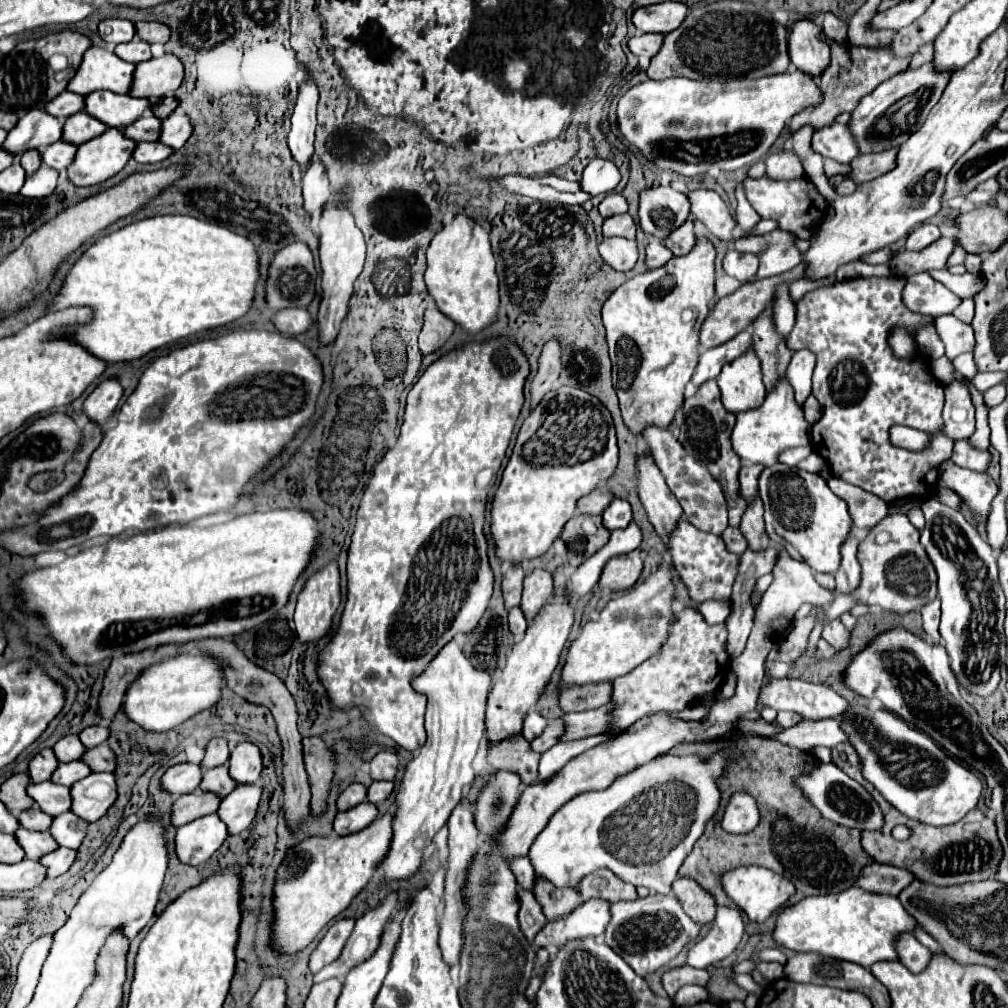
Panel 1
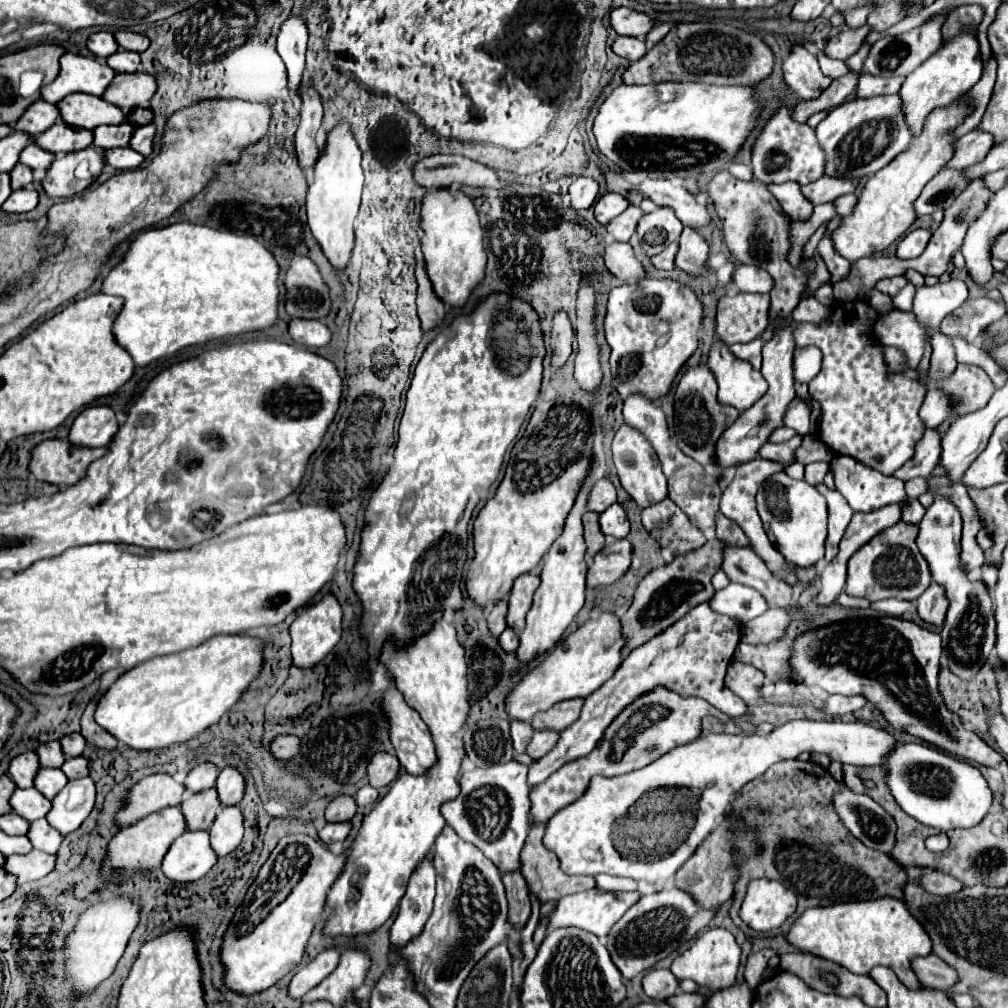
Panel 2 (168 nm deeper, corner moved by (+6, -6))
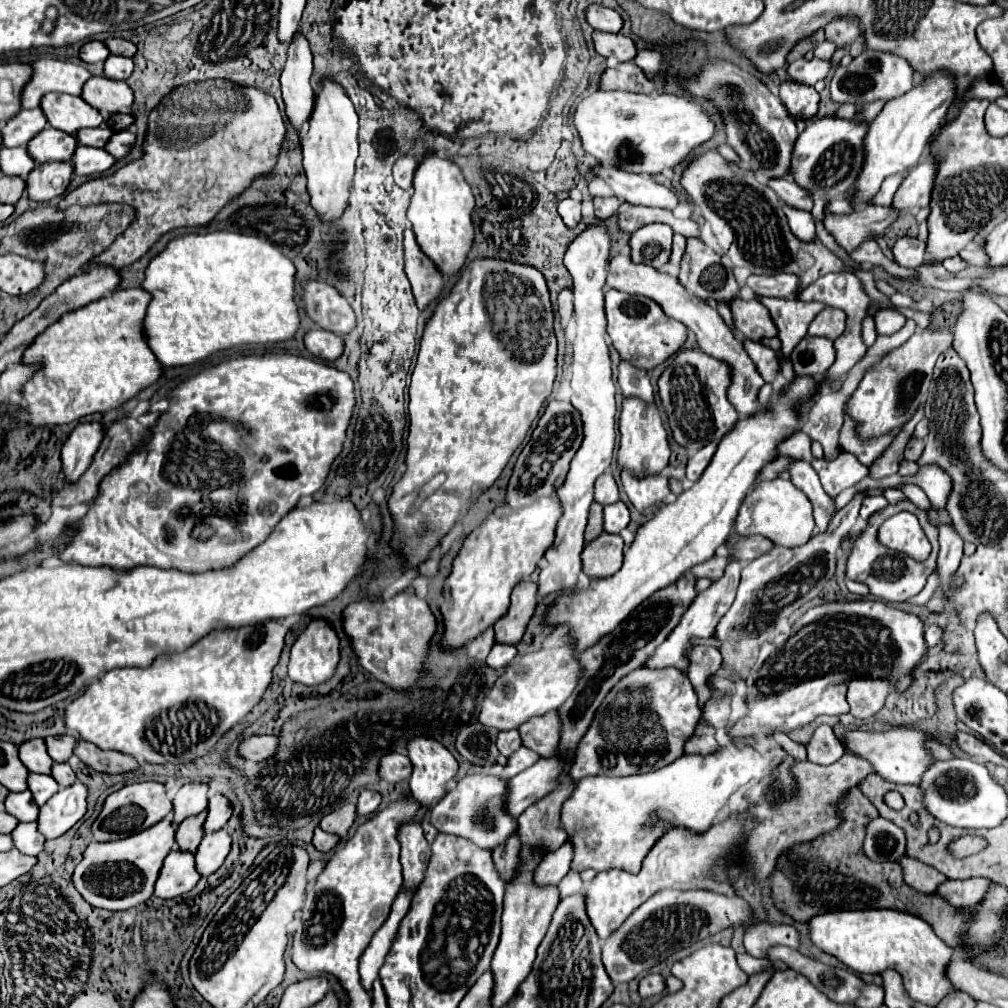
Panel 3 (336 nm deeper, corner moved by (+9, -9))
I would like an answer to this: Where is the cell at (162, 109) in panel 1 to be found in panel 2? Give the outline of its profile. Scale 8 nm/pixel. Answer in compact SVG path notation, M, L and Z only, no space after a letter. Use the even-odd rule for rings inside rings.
M135 108L133 112L129 112L127 114L127 120L129 120L129 124L135 124L135 126L141 126L141 124L147 124L147 122L151 122L151 118L153 118L153 112L149 110L149 108Z

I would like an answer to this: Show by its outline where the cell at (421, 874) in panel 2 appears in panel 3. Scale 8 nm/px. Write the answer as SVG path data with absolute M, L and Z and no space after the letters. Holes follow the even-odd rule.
M406 823L398 831L398 841L402 845L402 867L404 867L404 885L402 891L416 893L430 861L430 845L422 835L418 823Z

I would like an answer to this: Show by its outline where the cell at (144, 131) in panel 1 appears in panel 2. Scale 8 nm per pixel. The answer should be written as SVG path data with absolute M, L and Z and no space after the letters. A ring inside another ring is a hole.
M121 122L117 126L97 126L93 130L93 146L103 150L127 146L131 132L133 132L133 126L129 122Z

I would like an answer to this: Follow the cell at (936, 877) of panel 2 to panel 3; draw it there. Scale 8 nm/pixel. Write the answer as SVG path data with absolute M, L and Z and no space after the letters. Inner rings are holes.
M946 879L944 883L938 885L936 895L940 895L944 901L952 903L954 907L970 907L974 903L982 901L982 895L992 883L988 879L964 879L964 881L954 881Z

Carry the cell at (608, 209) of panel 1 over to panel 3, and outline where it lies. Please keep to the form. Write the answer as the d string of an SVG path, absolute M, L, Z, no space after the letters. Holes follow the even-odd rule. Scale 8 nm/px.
M596 197L594 199L594 211L600 221L606 221L608 217L616 215L618 207L620 207L618 197Z

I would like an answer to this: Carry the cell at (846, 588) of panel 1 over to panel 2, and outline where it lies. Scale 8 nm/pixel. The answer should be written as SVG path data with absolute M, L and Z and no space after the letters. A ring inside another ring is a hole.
M825 484L815 486L827 500L827 512L829 512L829 526L827 526L827 540L825 540L825 560L833 560L839 550L839 540L845 534L845 528L853 516L853 510L849 504L845 504L845 498L837 490L829 490Z

